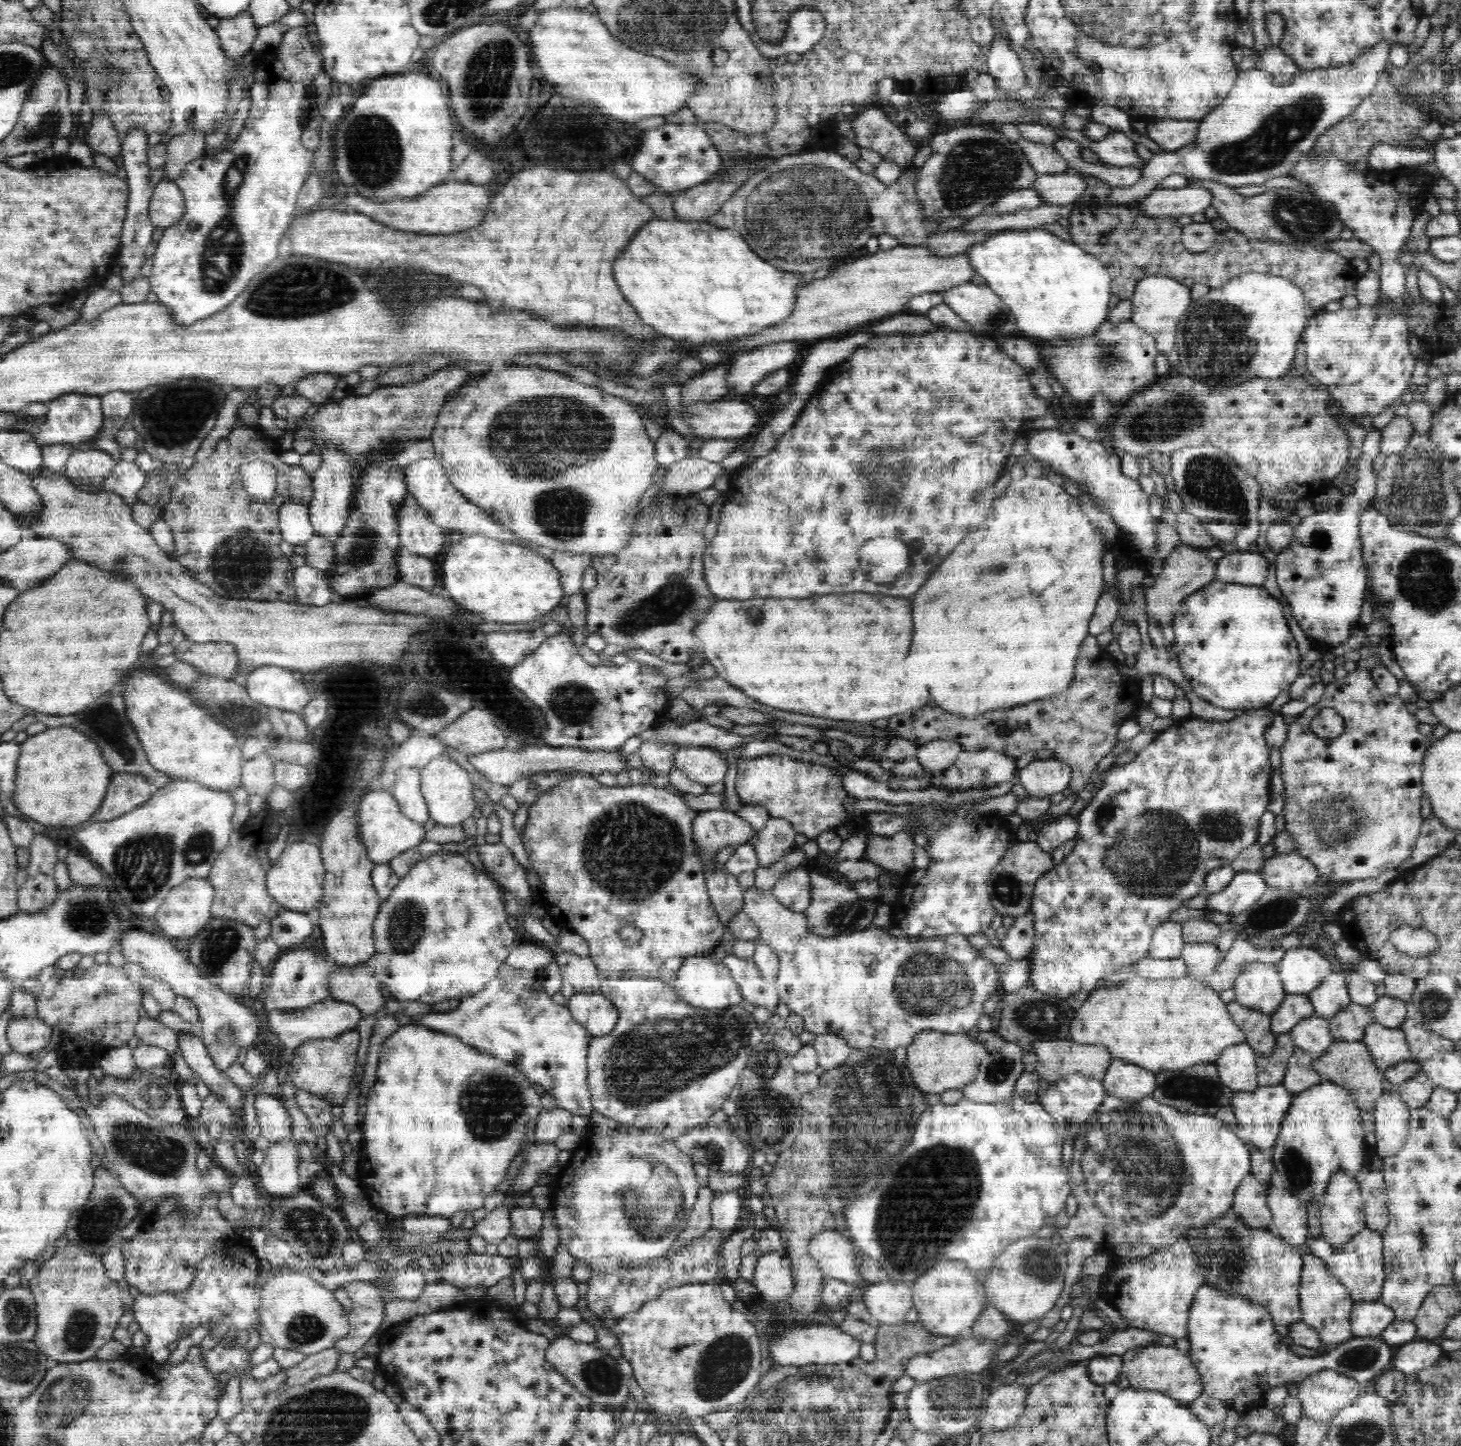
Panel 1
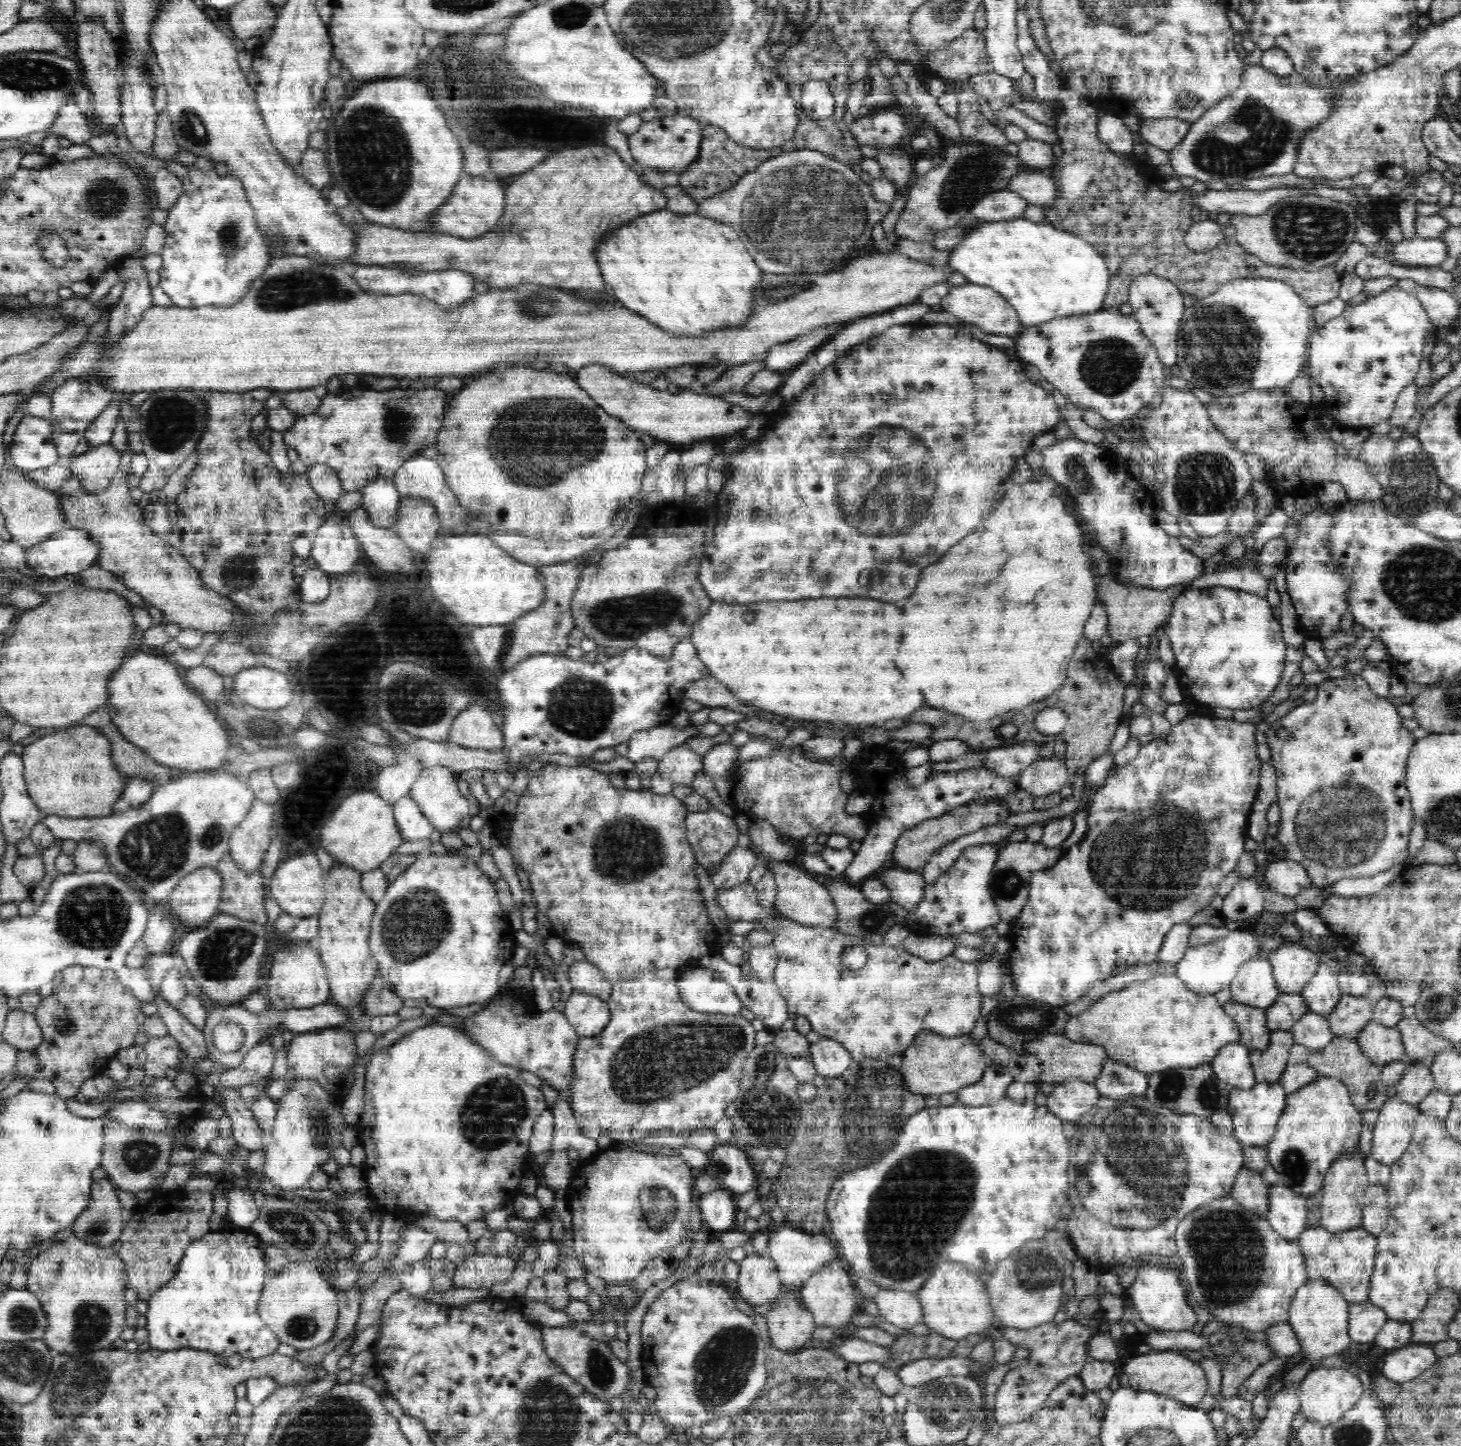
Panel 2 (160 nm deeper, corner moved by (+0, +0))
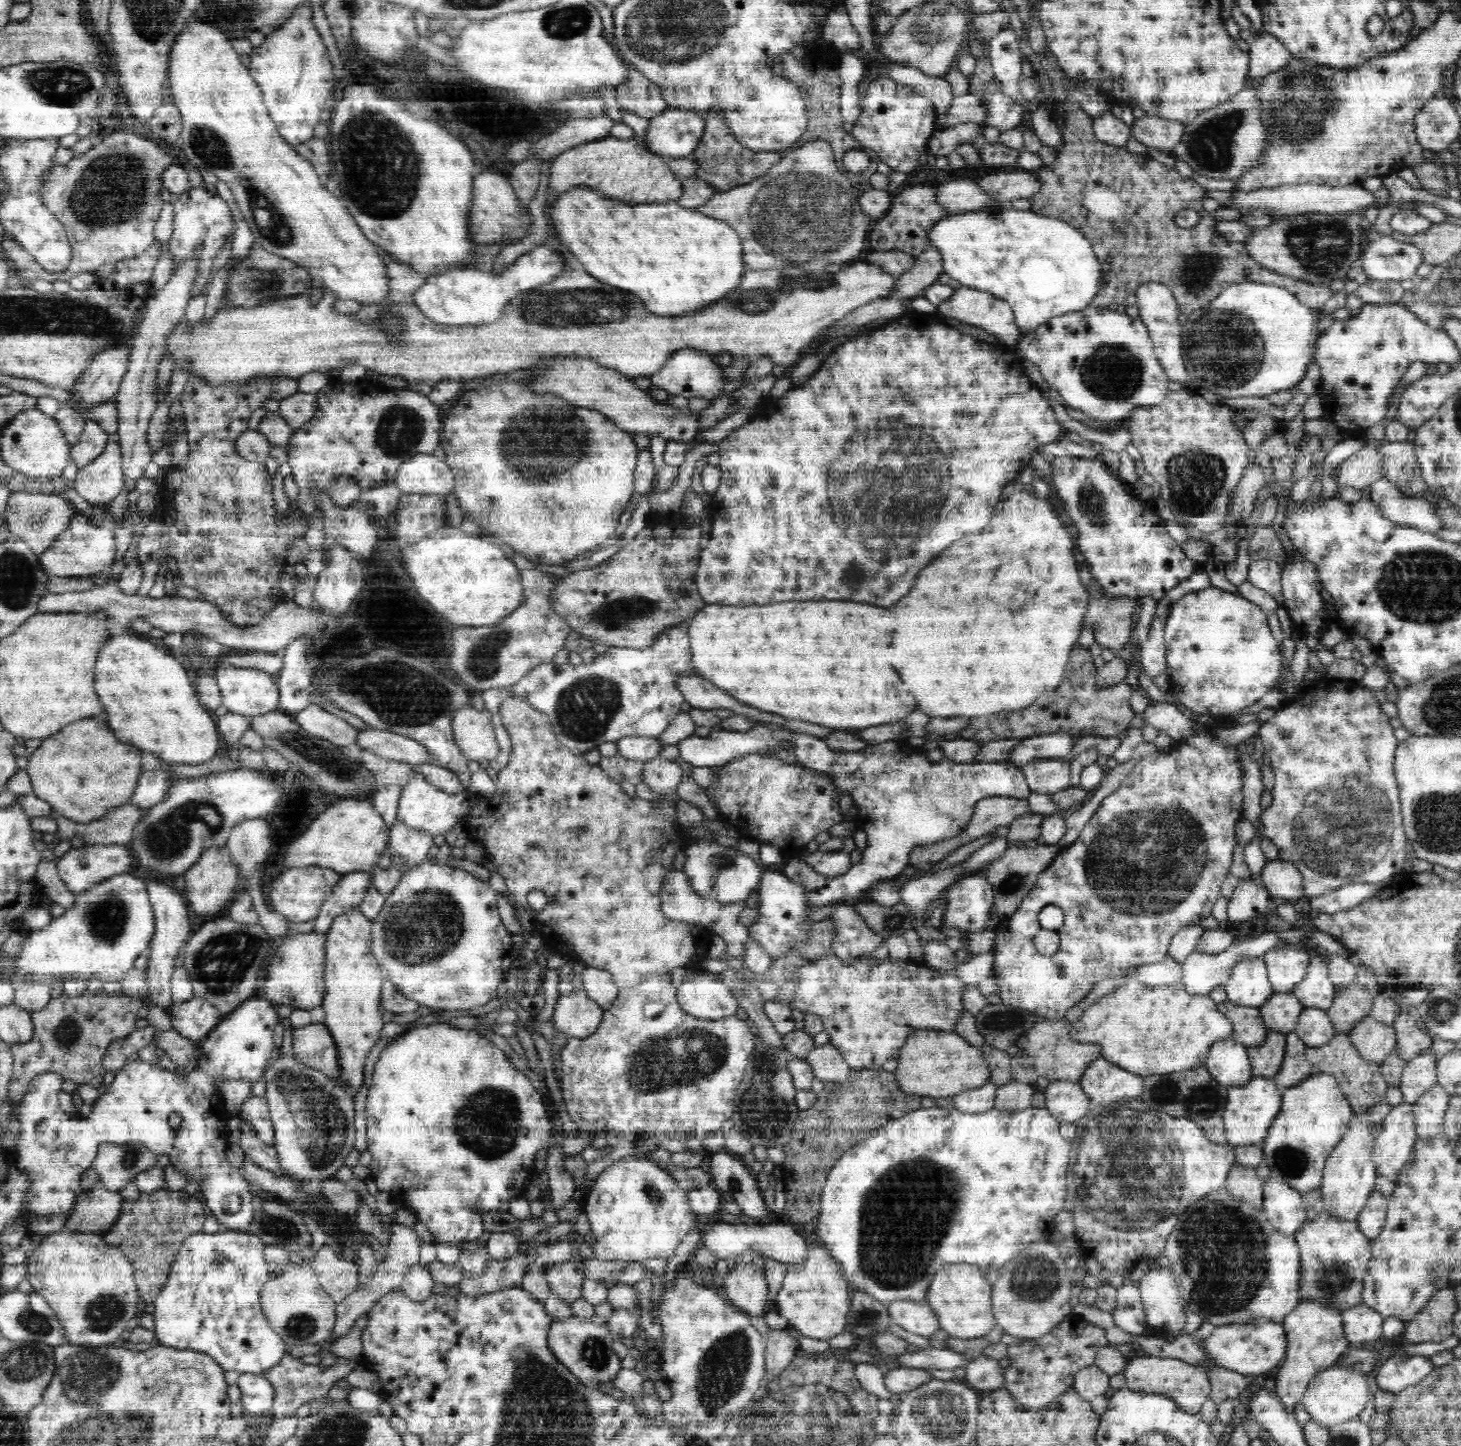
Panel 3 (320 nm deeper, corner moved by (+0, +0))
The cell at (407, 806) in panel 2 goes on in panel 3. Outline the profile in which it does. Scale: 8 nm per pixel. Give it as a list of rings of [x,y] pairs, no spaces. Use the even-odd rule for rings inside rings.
[[[397,820],[391,826],[389,846],[392,846],[394,854],[405,858],[403,872],[406,868],[427,860],[428,850],[432,848],[432,845],[432,836],[423,830],[408,828],[403,822]]]

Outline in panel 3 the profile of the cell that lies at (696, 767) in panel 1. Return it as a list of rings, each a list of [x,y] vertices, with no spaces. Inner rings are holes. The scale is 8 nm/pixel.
[[[656,757],[643,763],[643,782],[656,794],[666,796],[671,791],[675,792],[685,776],[684,770],[674,760]]]

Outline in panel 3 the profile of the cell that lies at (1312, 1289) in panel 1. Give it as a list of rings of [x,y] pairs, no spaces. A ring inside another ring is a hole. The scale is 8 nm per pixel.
[[[1320,1300],[1301,1301],[1284,1317],[1282,1323],[1287,1338],[1286,1360],[1279,1367],[1273,1394],[1282,1401],[1286,1411],[1292,1413],[1298,1402],[1303,1400],[1311,1381],[1320,1372],[1334,1365],[1351,1344],[1343,1331],[1341,1311],[1333,1306],[1321,1304]]]

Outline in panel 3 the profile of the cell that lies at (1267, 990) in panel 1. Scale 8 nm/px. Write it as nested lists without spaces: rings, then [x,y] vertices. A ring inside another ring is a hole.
[[[1263,957],[1240,960],[1225,984],[1228,1001],[1247,1007],[1259,1007],[1274,994]]]

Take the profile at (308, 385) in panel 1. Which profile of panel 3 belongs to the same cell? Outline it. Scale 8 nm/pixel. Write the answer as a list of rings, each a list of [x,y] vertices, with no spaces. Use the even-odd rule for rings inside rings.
[[[296,392],[281,399],[278,411],[288,426],[296,431],[314,416],[316,408],[318,408],[318,403],[315,394]]]

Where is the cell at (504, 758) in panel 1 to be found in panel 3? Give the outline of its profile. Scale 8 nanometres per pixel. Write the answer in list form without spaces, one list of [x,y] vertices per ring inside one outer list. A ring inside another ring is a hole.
[[[367,726],[360,729],[355,743],[384,759],[408,762],[414,766],[430,764],[427,750],[415,740]]]

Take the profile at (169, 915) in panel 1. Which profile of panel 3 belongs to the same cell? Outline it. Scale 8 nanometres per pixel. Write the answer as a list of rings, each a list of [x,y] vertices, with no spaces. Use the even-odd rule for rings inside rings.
[[[226,845],[221,847],[212,847],[204,852],[196,864],[186,871],[182,879],[186,879],[186,900],[190,908],[196,914],[216,914],[226,906],[226,902],[231,900],[234,894],[234,888],[238,884],[239,874],[236,863],[228,854]]]

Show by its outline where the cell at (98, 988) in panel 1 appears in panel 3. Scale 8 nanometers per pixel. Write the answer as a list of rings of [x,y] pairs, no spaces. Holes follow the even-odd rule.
[[[84,992],[81,996],[68,997],[63,994],[60,998],[54,998],[43,1010],[32,1011],[32,1021],[34,1024],[34,1036],[30,1042],[12,1046],[13,1054],[13,1074],[10,1082],[12,1090],[12,1103],[14,1098],[20,1098],[20,1094],[26,1092],[26,1087],[30,1081],[38,1075],[44,1075],[45,1072],[54,1072],[58,1074],[60,1082],[72,1080],[77,1085],[90,1084],[94,1088],[103,1085],[103,1076],[106,1073],[103,1068],[103,1058],[107,1048],[114,1042],[125,1039],[137,1030],[136,1021],[140,1008],[150,1007],[150,999],[137,1000],[126,996],[122,992],[118,996],[108,996],[105,992],[90,993]]]

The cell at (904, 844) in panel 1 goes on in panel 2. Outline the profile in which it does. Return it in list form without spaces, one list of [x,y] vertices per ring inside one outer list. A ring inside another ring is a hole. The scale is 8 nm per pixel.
[[[971,801],[966,805],[954,808],[950,812],[940,816],[940,818],[930,818],[924,822],[920,822],[918,826],[902,832],[898,836],[898,840],[894,843],[894,852],[892,852],[891,862],[900,868],[912,871],[920,871],[926,864],[927,859],[940,848],[944,848],[946,844],[950,844],[952,840],[964,836],[964,834],[972,834],[978,832],[986,826],[992,824],[1002,824],[1009,817],[1008,809],[1002,805],[1002,801],[988,801],[978,803]]]

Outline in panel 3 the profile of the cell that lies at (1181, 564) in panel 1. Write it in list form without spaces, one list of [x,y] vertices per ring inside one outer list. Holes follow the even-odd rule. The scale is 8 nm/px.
[[[1082,564],[1078,574],[1089,593],[1089,607],[1086,610],[1083,629],[1091,629],[1096,644],[1099,644],[1102,648],[1111,649],[1113,652],[1122,649],[1130,638],[1134,614],[1138,614],[1141,610],[1139,598],[1128,598],[1127,596],[1110,598],[1105,592],[1102,592],[1098,583],[1094,580],[1088,564]]]

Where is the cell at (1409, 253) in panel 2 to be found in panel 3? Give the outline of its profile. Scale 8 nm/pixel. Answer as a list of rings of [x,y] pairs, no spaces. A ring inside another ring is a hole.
[[[1385,235],[1370,243],[1361,256],[1360,266],[1369,280],[1400,283],[1415,279],[1423,254],[1417,246]]]

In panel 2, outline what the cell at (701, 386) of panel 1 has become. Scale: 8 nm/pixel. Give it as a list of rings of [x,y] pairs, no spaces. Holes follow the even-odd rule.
[[[750,361],[742,365],[731,366],[722,372],[722,375],[716,382],[710,382],[705,387],[709,394],[718,395],[725,392],[741,392],[745,384],[756,374],[763,369],[763,362]]]

